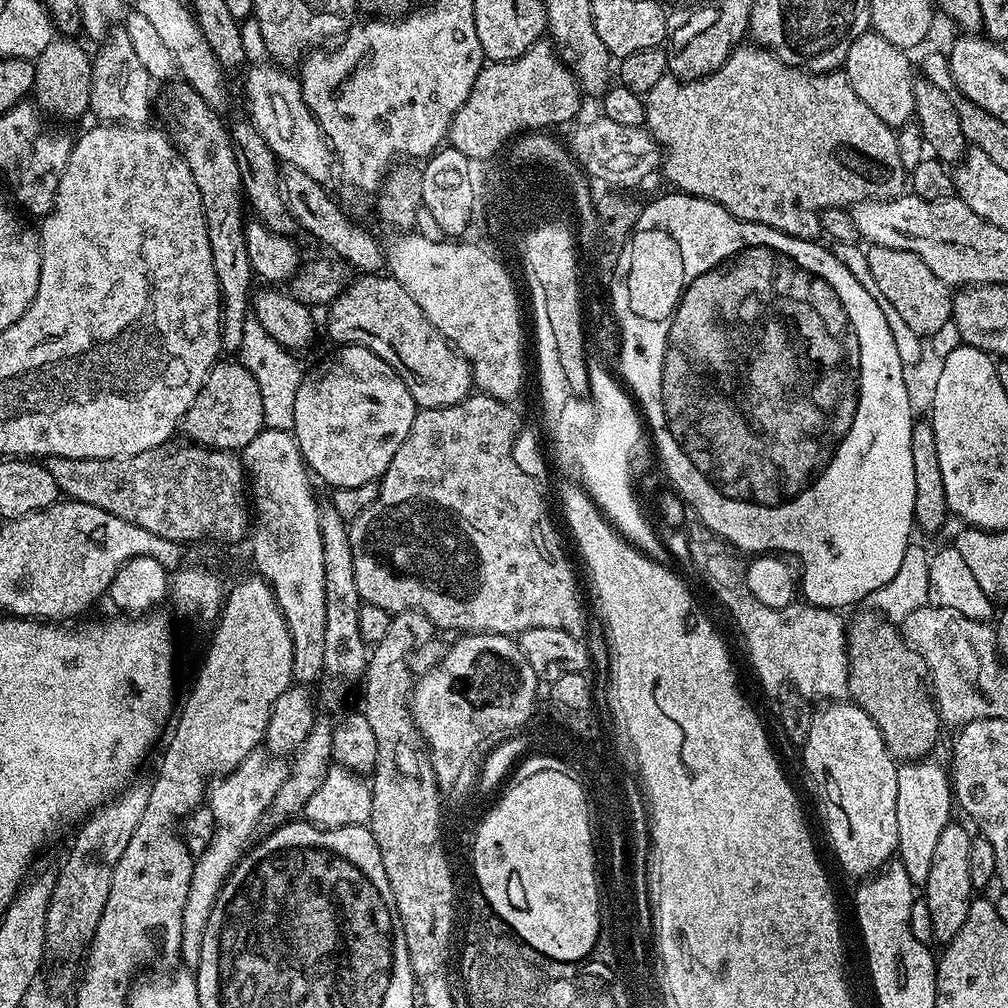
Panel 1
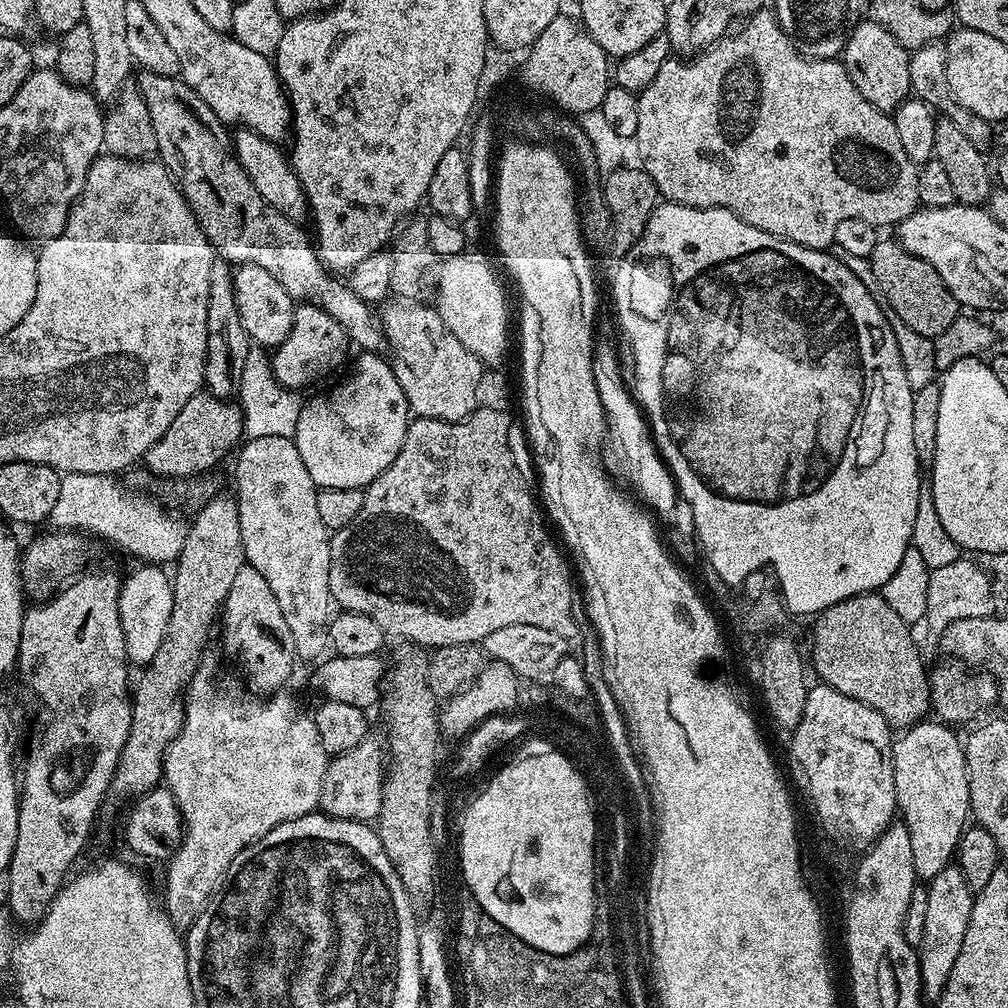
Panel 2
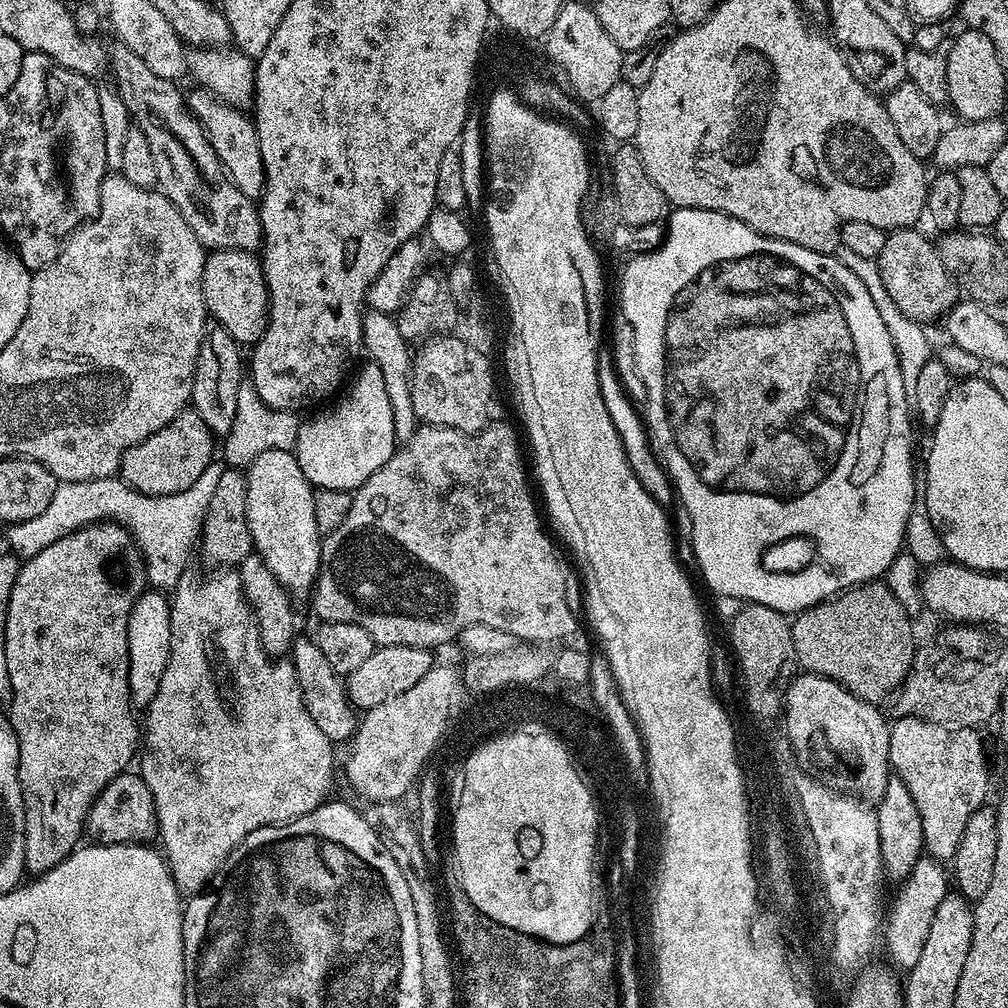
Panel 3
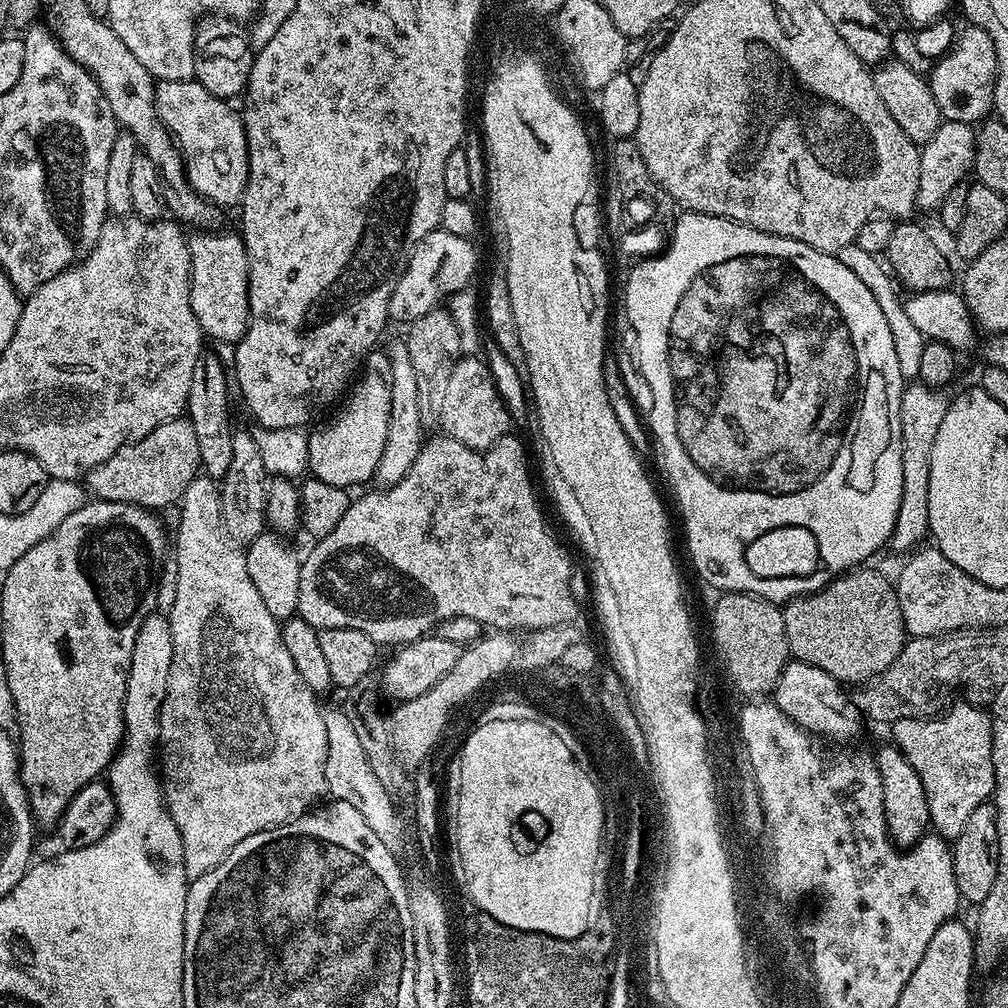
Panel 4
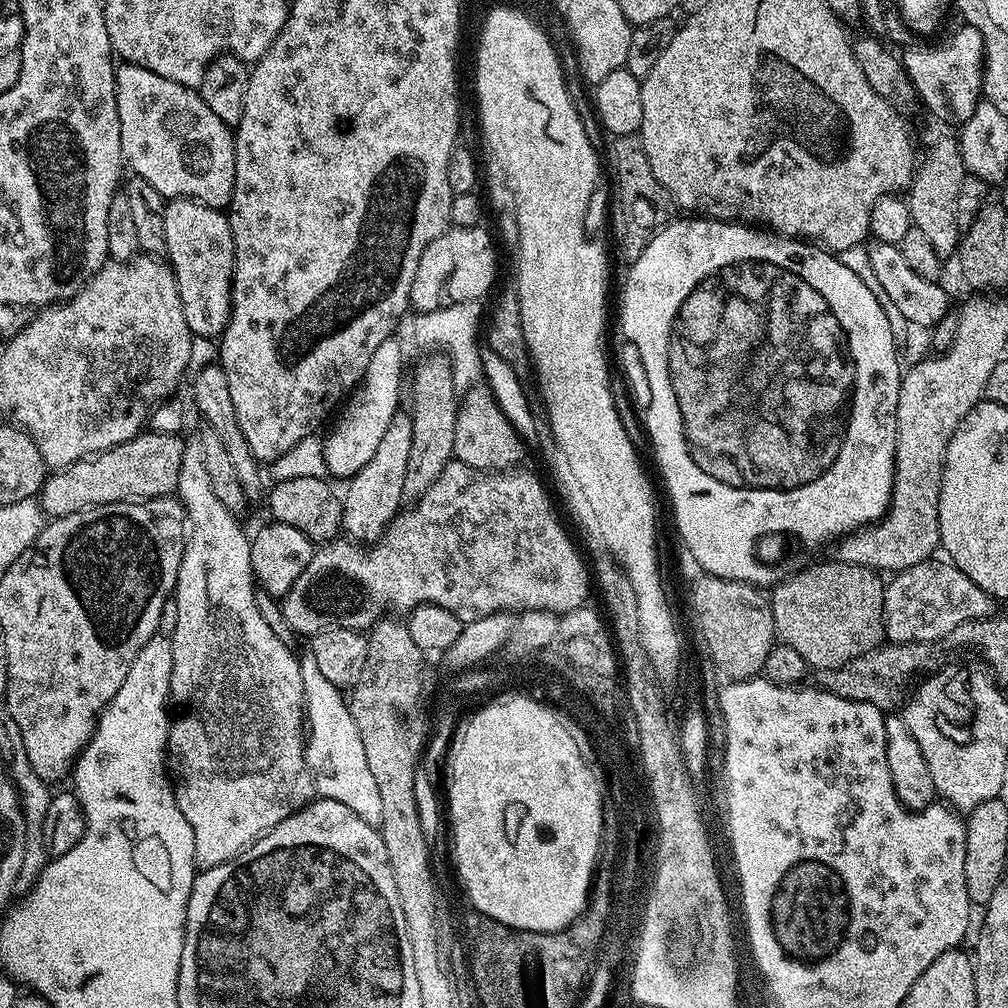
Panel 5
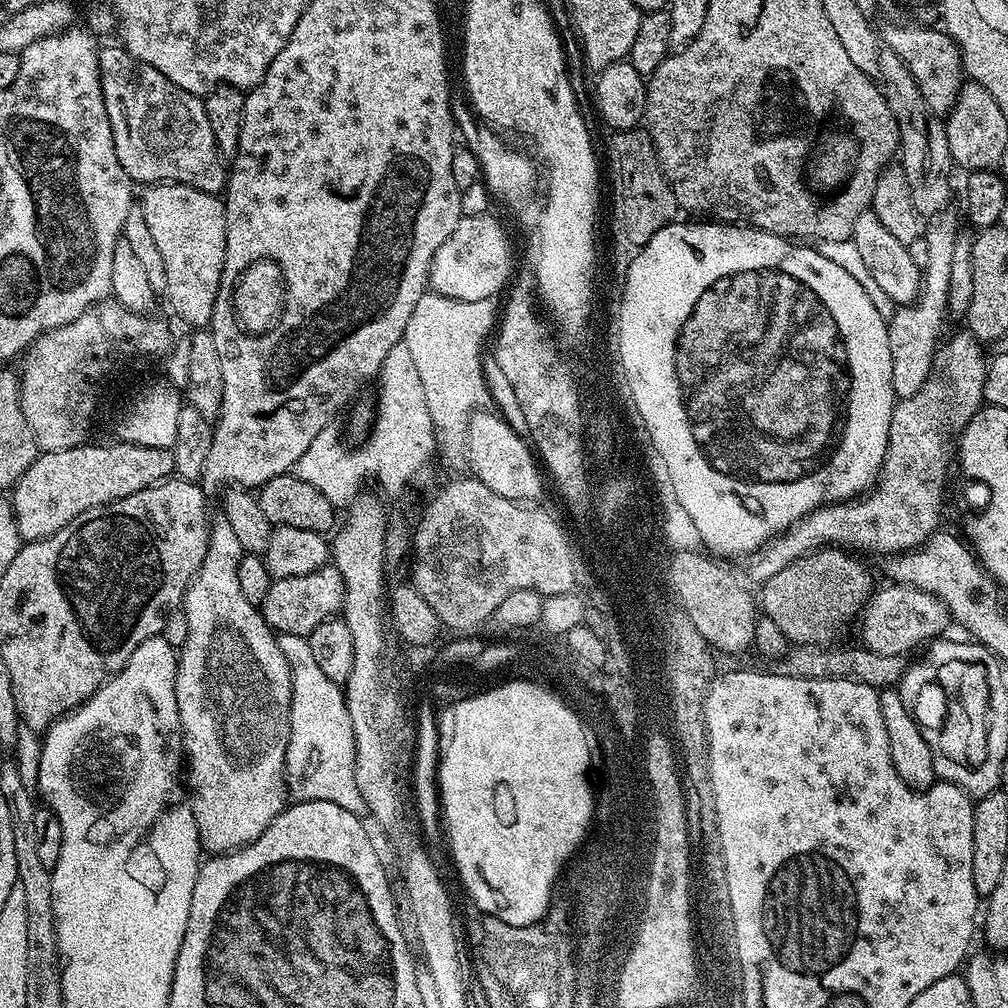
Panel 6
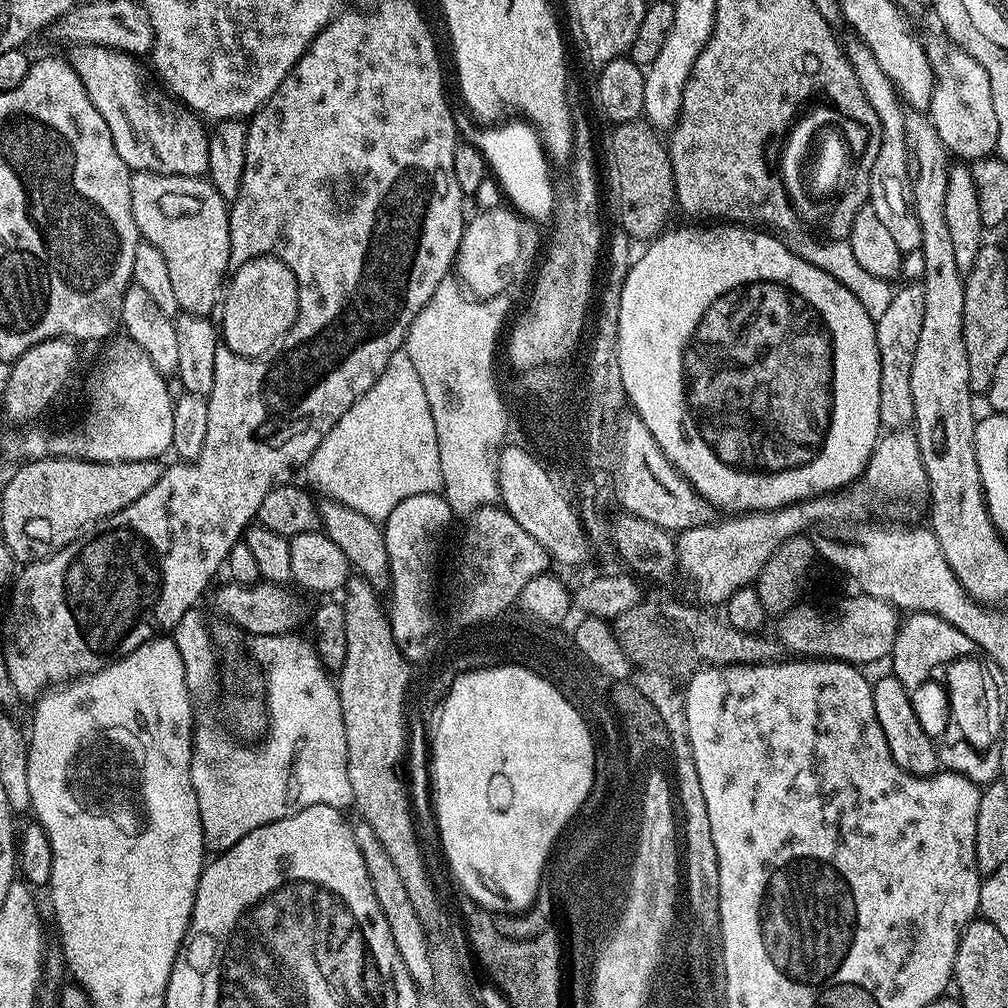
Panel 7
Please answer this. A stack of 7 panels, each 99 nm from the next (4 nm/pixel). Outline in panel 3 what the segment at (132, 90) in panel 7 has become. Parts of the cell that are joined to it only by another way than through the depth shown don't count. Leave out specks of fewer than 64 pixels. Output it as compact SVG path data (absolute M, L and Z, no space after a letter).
M196 86L193 89L193 92L189 91L186 96L188 110L204 128L204 133L207 134L213 150L216 151L221 164L224 166L224 171L228 174L228 179L236 183L238 190L242 190L242 194L253 198L259 197L264 186L264 167L262 166L262 154L258 150L258 134L256 133L255 123L249 117L247 120L241 109L230 106L225 100L220 100L212 95L207 88Z

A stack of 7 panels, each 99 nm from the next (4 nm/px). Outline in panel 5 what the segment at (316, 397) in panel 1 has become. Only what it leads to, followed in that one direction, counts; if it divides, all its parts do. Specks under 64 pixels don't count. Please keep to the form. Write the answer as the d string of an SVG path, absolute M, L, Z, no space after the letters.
M395 335L386 338L386 342L382 342L382 346L378 346L378 350L374 350L374 354L370 354L370 362L366 365L366 374L356 385L351 395L347 397L343 407L339 409L341 412L340 417L336 420L336 425L329 430L328 436L323 437L324 461L328 467L329 477L350 478L354 474L358 474L358 470L362 470L362 466L366 466L366 462L370 462L374 450L378 450L378 442L382 442L382 437L386 435L386 429L390 426L390 418L396 412L401 411L400 387L403 384L405 387L406 378L404 382L404 348L398 340Z

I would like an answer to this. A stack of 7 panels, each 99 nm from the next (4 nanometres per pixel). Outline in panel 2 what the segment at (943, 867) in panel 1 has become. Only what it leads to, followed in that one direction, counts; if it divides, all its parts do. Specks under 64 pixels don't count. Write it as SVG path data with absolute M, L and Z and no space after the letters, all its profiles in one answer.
M959 866L943 868L933 880L927 881L926 926L922 926L922 942L918 946L920 957L920 981L922 982L925 1001L934 1002L950 978L950 969L958 950L962 950L962 938L966 938L966 926L970 926L970 910L974 893L966 882Z

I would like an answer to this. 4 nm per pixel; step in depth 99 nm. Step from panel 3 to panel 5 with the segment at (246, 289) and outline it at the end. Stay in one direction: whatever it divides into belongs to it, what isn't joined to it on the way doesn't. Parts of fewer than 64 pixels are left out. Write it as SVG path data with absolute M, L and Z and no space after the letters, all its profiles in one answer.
M169 199L164 206L164 252L178 282L178 298L182 298L186 326L197 337L223 336L232 313L232 271L236 257L227 215L197 200Z

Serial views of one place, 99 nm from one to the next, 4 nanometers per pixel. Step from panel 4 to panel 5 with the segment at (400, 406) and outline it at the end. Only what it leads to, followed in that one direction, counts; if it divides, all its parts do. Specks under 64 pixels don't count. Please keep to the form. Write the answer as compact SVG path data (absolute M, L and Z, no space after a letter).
M407 411L396 412L390 418L390 426L382 442L378 442L378 450L370 457L370 462L358 470L347 481L348 489L343 489L344 526L343 531L356 542L375 542L379 540L392 517L401 511L403 479L406 478L407 462L410 457L411 420Z

